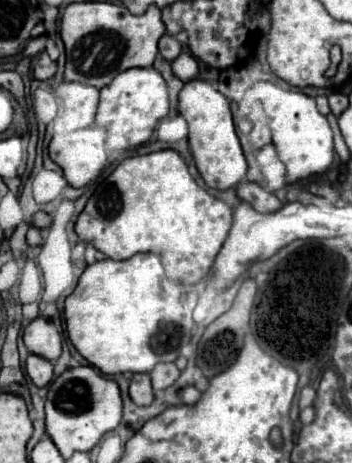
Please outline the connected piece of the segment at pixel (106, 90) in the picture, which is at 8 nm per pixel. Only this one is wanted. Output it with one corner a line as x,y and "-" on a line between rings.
154,67
136,69
138,71
128,69
118,73
110,85
100,89
100,103
94,125
106,129
108,151
122,151
146,143
152,137
156,123
168,115
168,91
162,75

